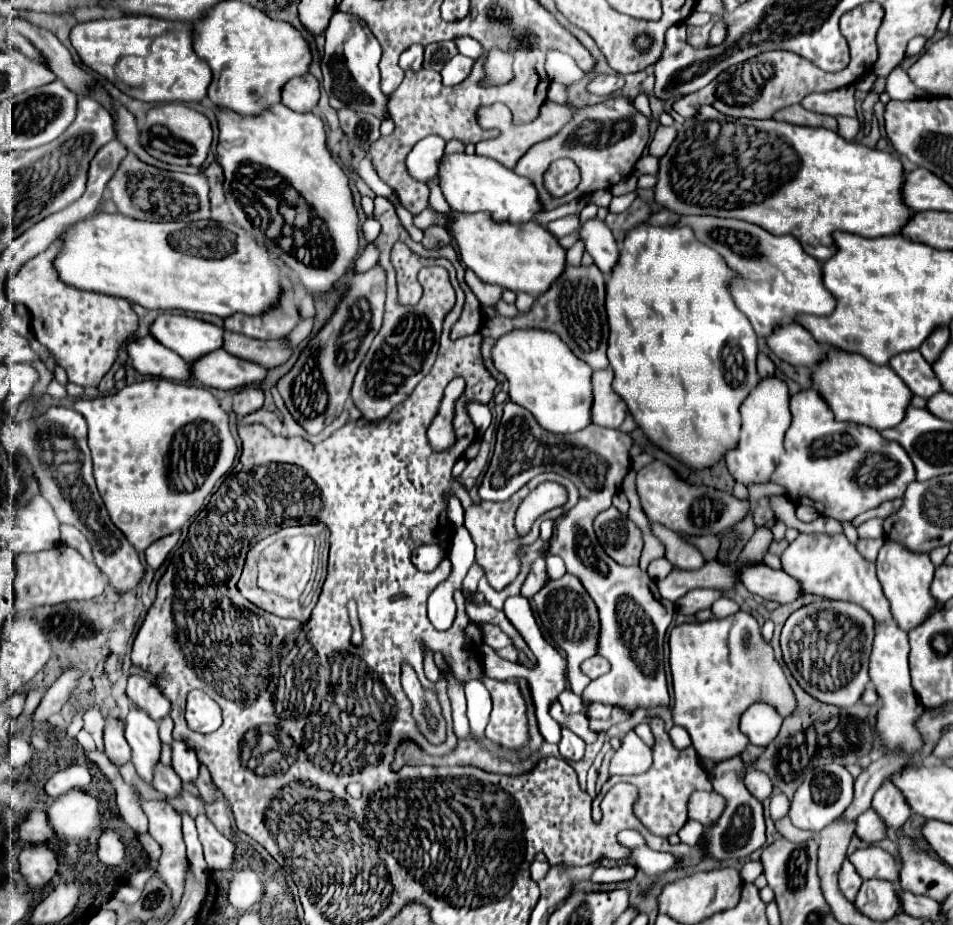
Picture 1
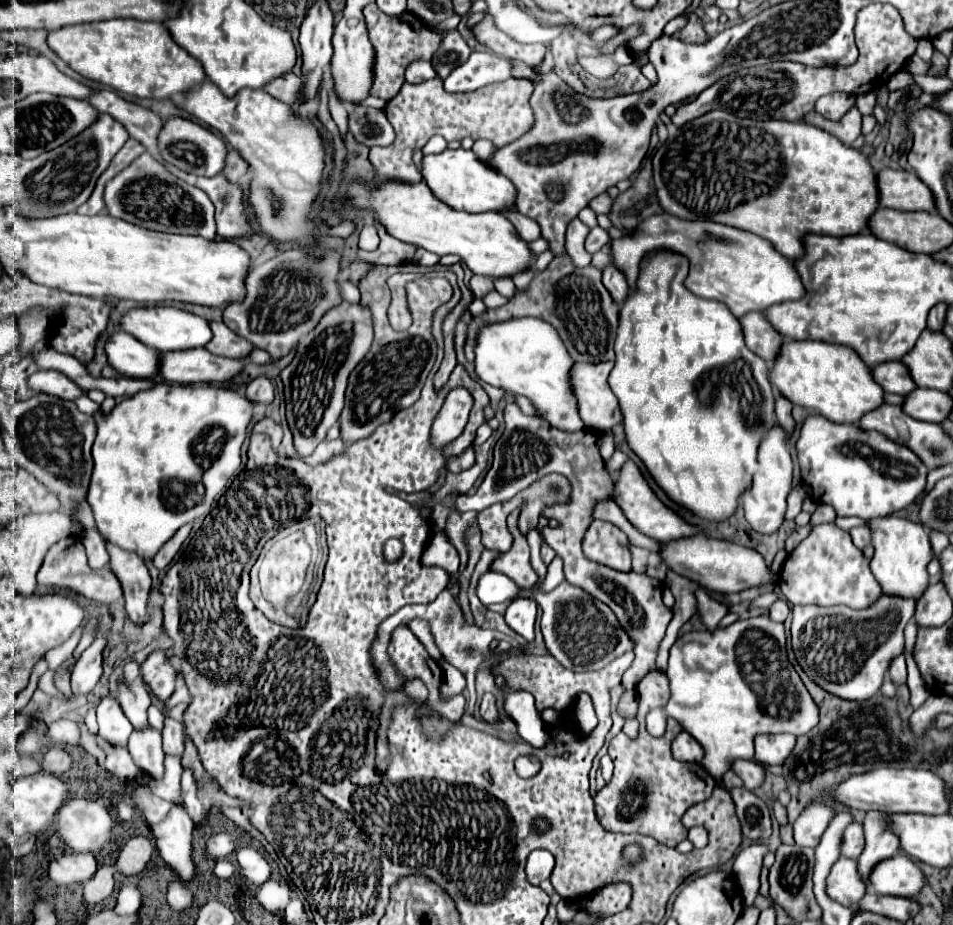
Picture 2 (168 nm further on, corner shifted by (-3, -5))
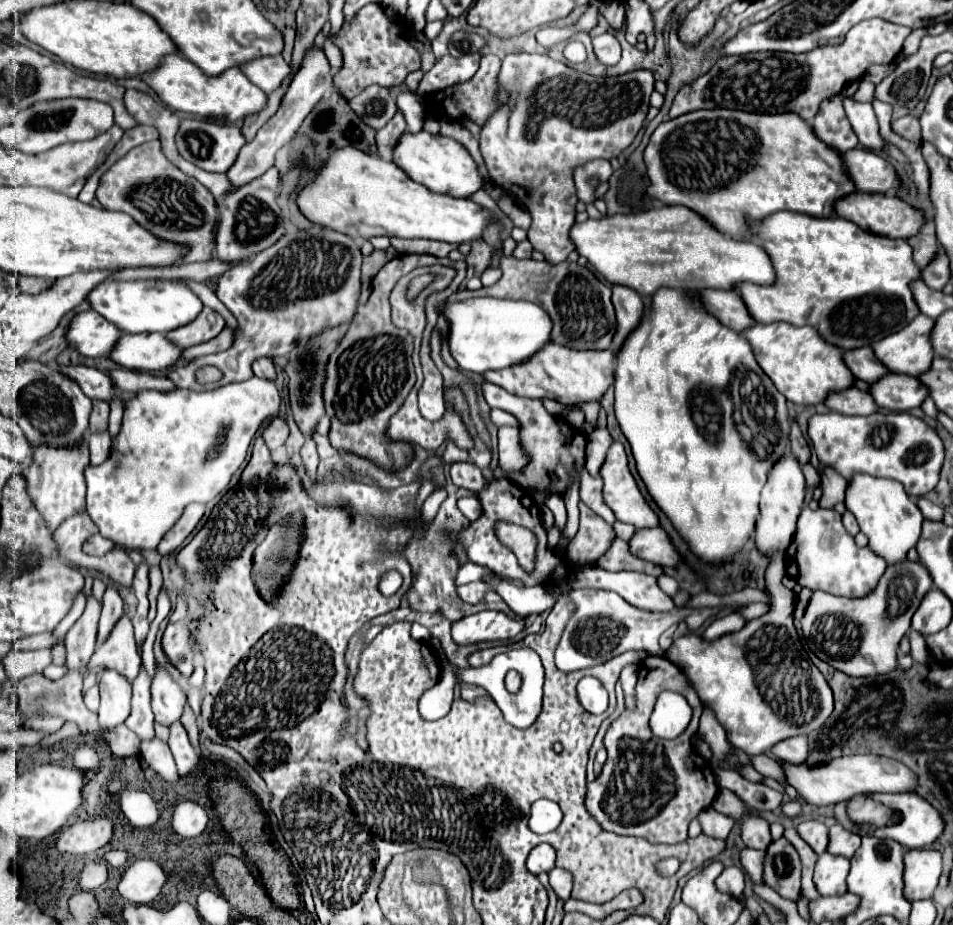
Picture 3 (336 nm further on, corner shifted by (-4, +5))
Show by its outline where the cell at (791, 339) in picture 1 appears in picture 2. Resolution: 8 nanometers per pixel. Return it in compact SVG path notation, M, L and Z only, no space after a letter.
M748 313L740 319L740 323L744 329L748 349L762 357L768 365L774 365L774 357L778 357L778 345L784 343L782 333L778 333L774 325L766 321L764 313Z

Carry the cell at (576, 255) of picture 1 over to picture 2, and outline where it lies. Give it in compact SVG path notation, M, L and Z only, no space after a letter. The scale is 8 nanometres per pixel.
M596 226L590 230L585 240L585 248L589 253L594 254L608 243L609 238L606 230Z

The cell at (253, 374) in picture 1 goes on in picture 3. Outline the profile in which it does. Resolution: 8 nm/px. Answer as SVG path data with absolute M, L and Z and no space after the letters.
M125 333L119 337L117 347L107 357L123 369L161 373L177 363L181 357L181 347L173 345L165 335L159 333Z

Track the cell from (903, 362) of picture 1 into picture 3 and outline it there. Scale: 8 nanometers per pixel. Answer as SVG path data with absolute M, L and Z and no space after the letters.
M859 347L855 351L845 351L843 353L843 361L847 363L849 371L857 377L857 379L867 379L869 383L877 381L879 377L883 377L885 373L889 373L889 369L885 369L873 355L871 347Z

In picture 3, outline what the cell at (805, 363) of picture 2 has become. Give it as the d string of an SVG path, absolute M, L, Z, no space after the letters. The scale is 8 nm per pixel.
M755 323L743 331L759 367L769 375L775 387L797 405L819 405L829 391L851 387L855 377L843 363L843 351L825 343L813 327L791 327L789 323Z

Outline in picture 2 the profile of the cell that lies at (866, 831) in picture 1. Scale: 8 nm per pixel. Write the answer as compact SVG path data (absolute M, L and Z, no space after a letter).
M852 823L844 831L844 843L842 843L842 855L850 859L858 859L862 855L866 841L864 841L864 827L862 823Z

